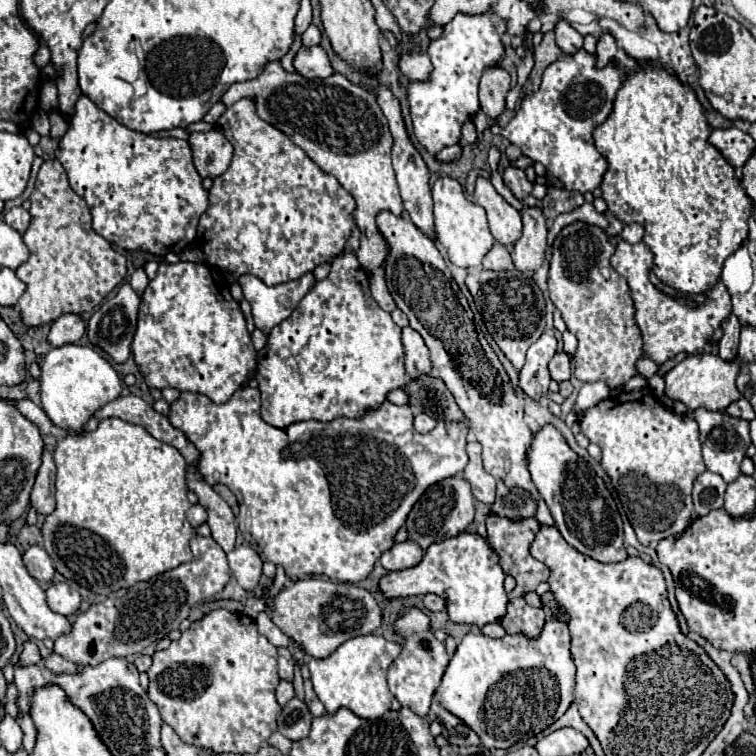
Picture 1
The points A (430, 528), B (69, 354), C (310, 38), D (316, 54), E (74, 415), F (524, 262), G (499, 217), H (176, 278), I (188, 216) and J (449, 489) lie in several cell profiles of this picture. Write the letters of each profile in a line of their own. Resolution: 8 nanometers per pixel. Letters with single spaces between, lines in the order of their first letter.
A J
B E
C
D
F
G
H
I

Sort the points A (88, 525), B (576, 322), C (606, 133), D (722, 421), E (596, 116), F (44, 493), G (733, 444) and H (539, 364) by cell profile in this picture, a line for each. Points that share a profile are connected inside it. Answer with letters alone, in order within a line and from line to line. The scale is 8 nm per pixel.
A
B
C
D G
E
F
H

